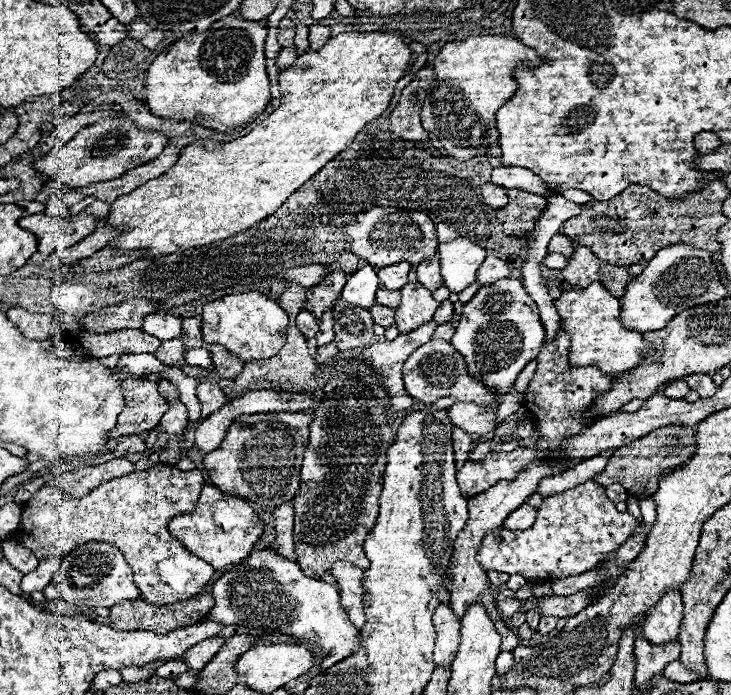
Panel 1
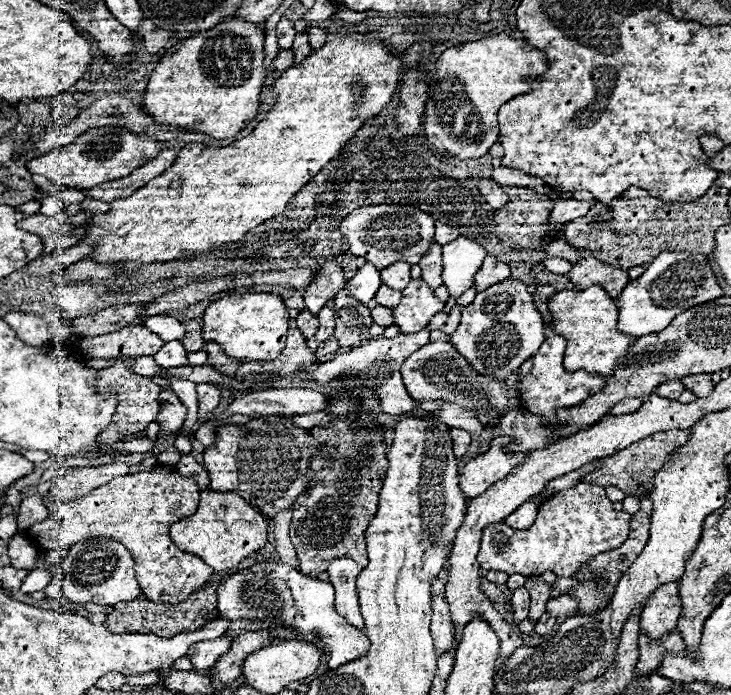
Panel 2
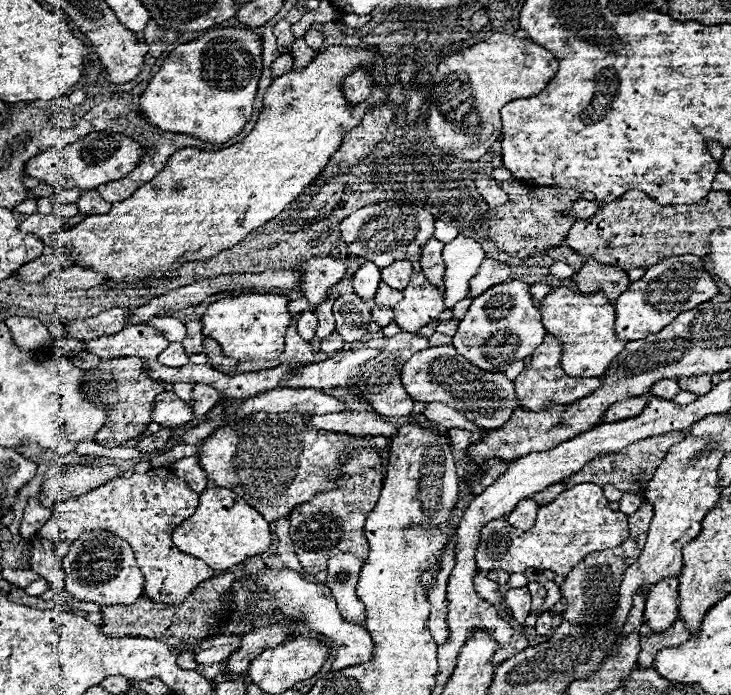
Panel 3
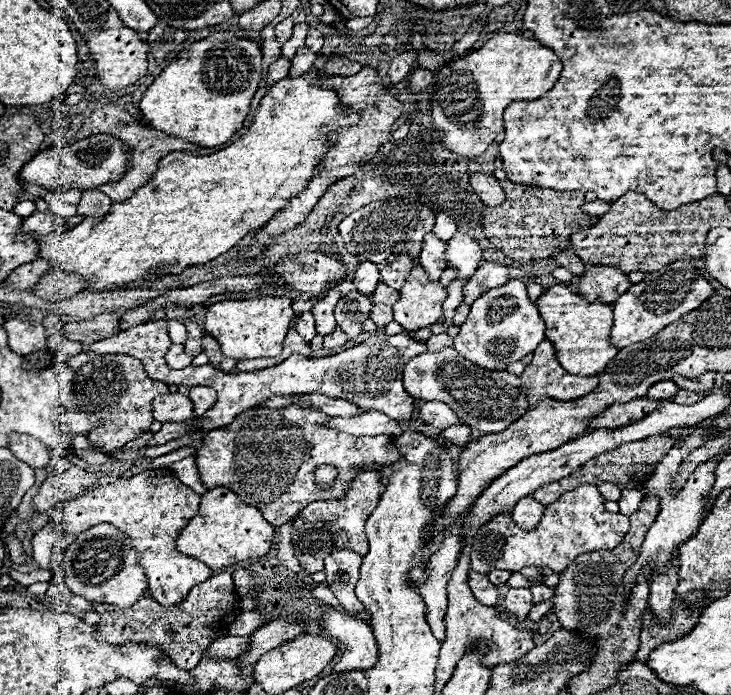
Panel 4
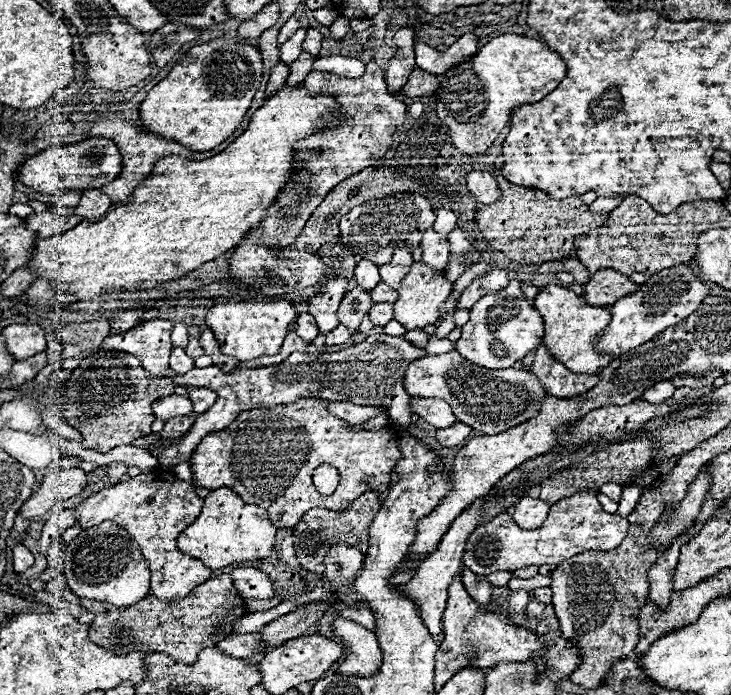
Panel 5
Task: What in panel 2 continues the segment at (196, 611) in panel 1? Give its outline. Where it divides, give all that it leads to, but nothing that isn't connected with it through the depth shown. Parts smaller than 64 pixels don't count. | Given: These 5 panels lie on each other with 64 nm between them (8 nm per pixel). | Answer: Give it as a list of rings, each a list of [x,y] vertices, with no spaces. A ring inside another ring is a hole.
[[[224,578],[214,580],[204,584],[200,590],[192,592],[188,600],[180,602],[180,604],[158,604],[158,602],[150,602],[146,598],[136,598],[132,602],[120,602],[114,606],[106,608],[106,628],[110,632],[116,634],[124,634],[124,632],[152,632],[156,636],[176,636],[176,632],[192,632],[192,628],[204,628],[204,624],[208,624],[208,620],[216,620],[216,588],[218,584],[222,584]]]

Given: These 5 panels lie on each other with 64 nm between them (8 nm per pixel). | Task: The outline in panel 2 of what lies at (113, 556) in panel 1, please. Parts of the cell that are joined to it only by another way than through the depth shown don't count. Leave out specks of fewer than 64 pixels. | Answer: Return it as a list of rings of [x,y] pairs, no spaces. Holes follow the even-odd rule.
[[[94,536],[94,538],[72,544],[68,556],[62,562],[62,568],[66,574],[62,582],[62,590],[66,598],[76,604],[94,602],[100,606],[112,606],[118,602],[136,600],[142,594],[138,580],[136,580],[134,560],[130,552],[124,548],[124,544],[112,538]]]

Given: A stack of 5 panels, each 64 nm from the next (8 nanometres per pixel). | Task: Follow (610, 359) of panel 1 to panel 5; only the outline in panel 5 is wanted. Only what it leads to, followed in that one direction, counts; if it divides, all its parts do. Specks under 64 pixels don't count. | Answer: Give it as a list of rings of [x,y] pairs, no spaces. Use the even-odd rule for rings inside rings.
[[[548,284],[548,286],[540,288],[532,306],[540,312],[540,316],[544,320],[546,334],[544,334],[542,344],[548,348],[548,352],[554,360],[562,362],[568,370],[572,370],[576,374],[598,374],[602,368],[606,368],[606,364],[610,362],[610,356],[598,354],[594,350],[594,340],[610,322],[608,308],[590,306],[584,302],[584,298],[576,296],[572,290],[556,286],[556,284]]]

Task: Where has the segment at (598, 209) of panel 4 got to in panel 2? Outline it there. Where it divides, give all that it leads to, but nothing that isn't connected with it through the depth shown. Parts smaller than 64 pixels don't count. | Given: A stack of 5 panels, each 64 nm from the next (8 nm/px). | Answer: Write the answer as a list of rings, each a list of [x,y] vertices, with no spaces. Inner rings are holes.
[[[556,200],[550,216],[550,226],[556,228],[560,224],[566,224],[568,220],[586,216],[590,212],[590,206],[592,202],[584,202],[584,200]]]

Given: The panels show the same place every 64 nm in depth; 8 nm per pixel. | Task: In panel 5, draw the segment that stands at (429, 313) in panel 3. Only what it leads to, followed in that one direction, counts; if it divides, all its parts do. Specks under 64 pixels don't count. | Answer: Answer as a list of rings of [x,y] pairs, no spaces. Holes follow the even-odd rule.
[[[414,262],[410,272],[404,276],[398,288],[398,300],[394,302],[394,320],[398,320],[406,330],[420,330],[428,324],[434,324],[440,314],[440,304],[448,298],[452,284],[444,278],[442,272],[432,272],[424,262]]]

